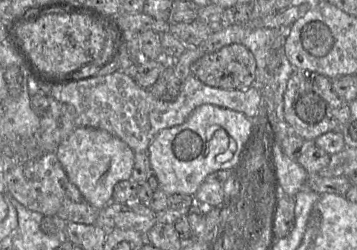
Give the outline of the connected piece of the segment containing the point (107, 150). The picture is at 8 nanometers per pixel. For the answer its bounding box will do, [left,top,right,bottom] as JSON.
[55,127,135,209]

